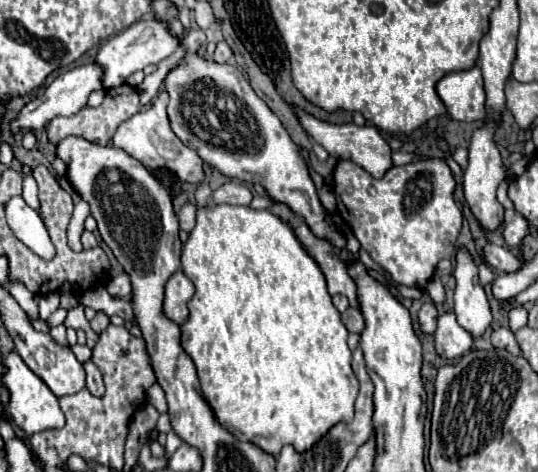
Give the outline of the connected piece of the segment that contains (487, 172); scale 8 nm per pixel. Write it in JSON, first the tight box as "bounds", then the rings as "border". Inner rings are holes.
{"bounds":[463,124,505,232],"border":[[[485,124],[483,128],[473,132],[471,146],[469,146],[469,166],[465,170],[465,180],[463,180],[467,206],[477,222],[477,226],[483,232],[497,232],[499,226],[503,224],[503,206],[497,202],[495,190],[505,178],[505,168],[503,168],[499,150],[495,148],[495,142],[493,142],[493,130],[495,130],[493,124]]]}

